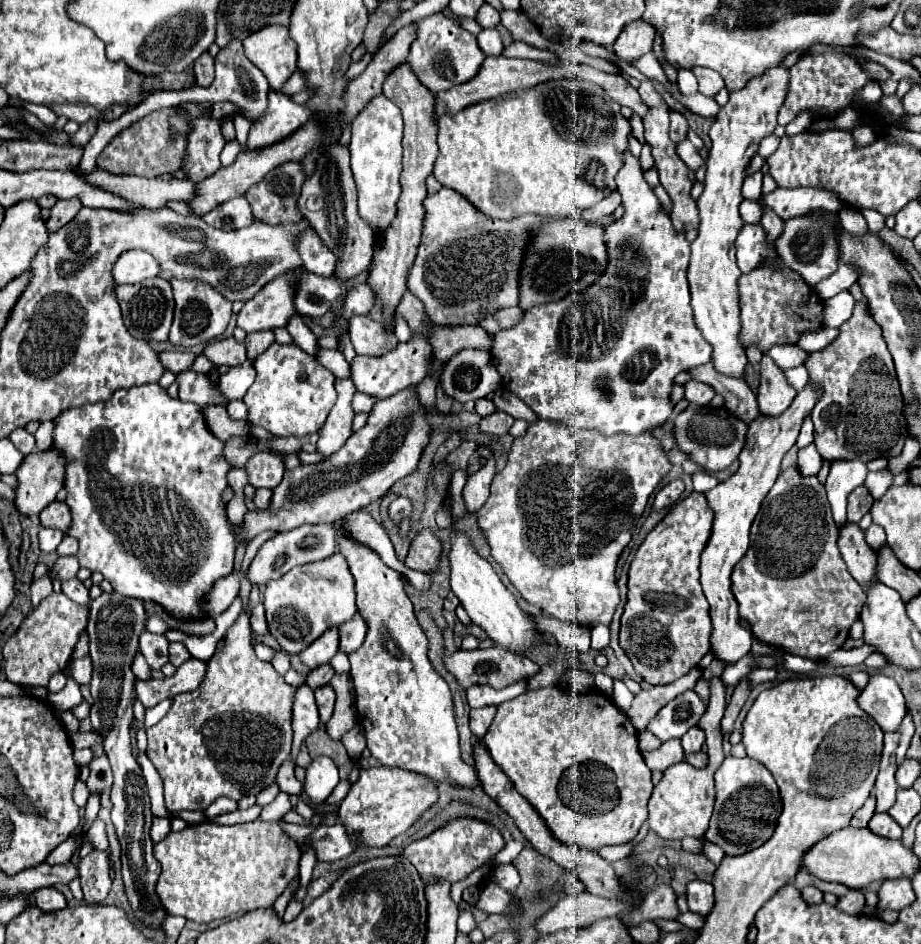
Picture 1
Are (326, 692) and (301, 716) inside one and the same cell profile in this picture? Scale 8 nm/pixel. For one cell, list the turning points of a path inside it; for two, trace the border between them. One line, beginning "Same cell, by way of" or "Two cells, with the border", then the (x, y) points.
Two cells, with the border (313, 690), (321, 723)

